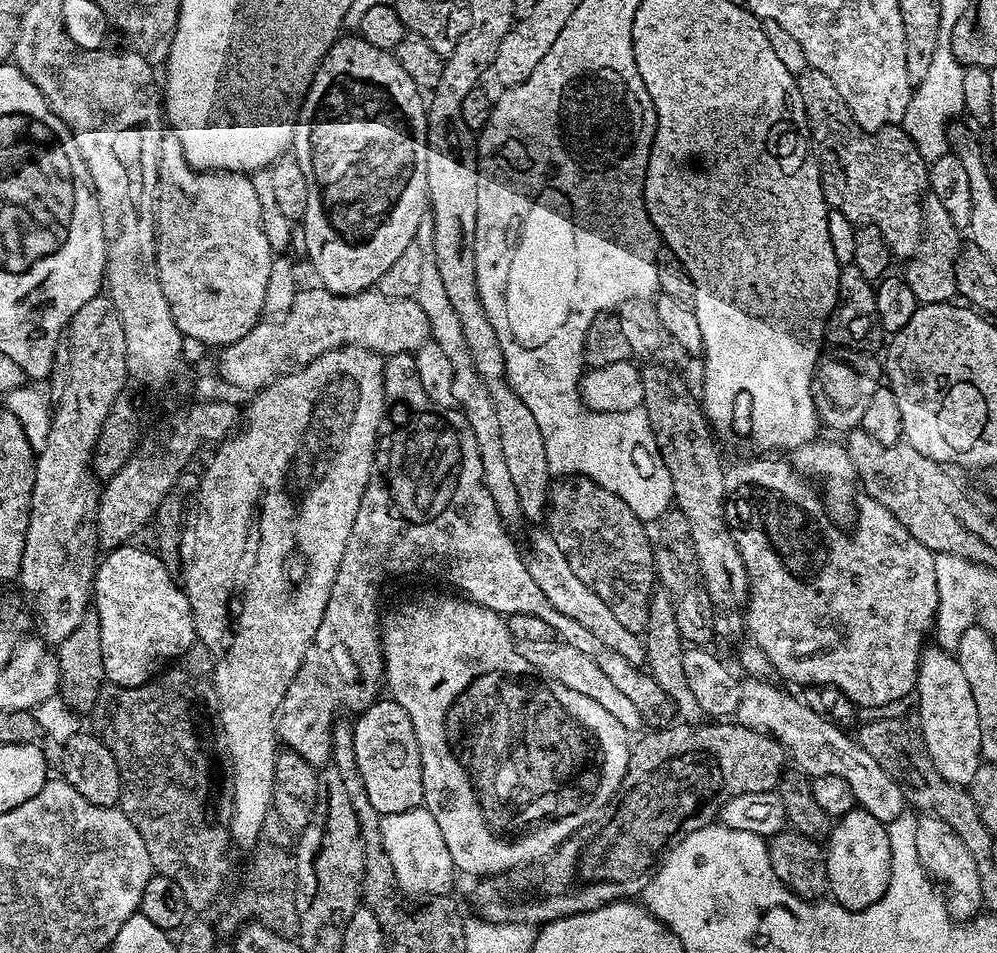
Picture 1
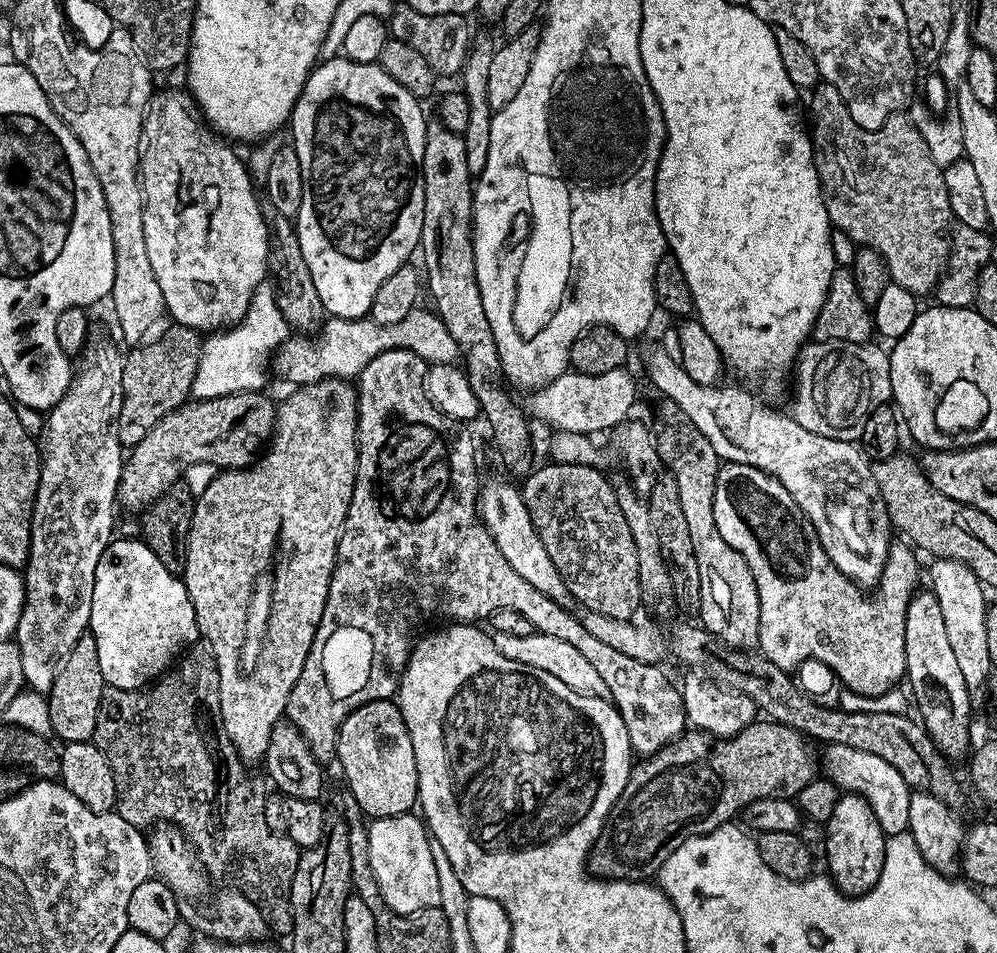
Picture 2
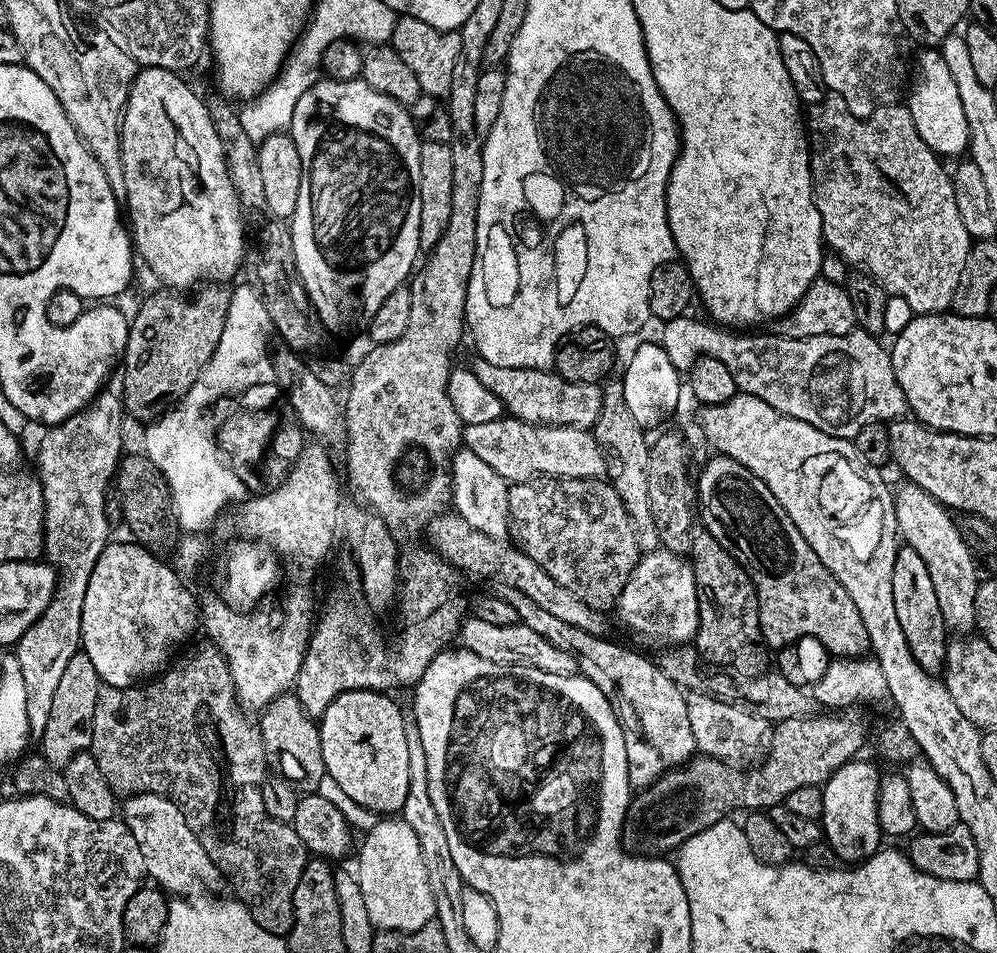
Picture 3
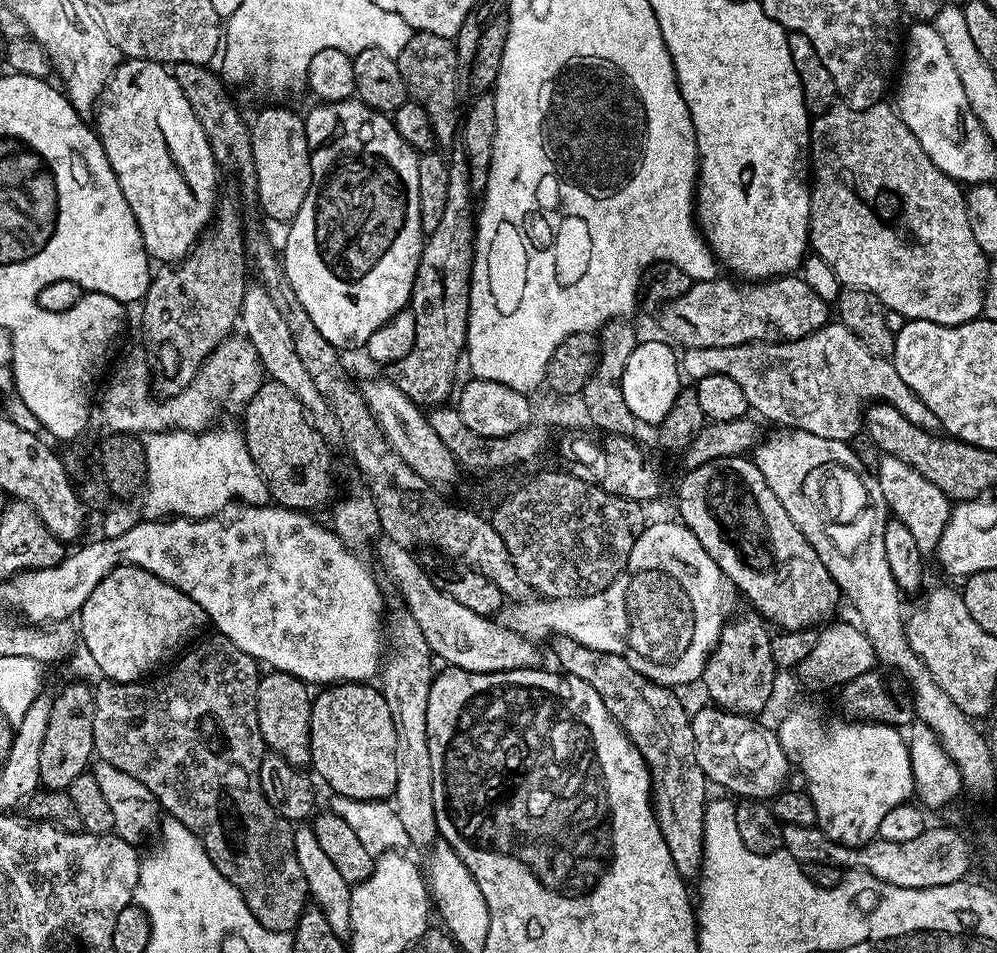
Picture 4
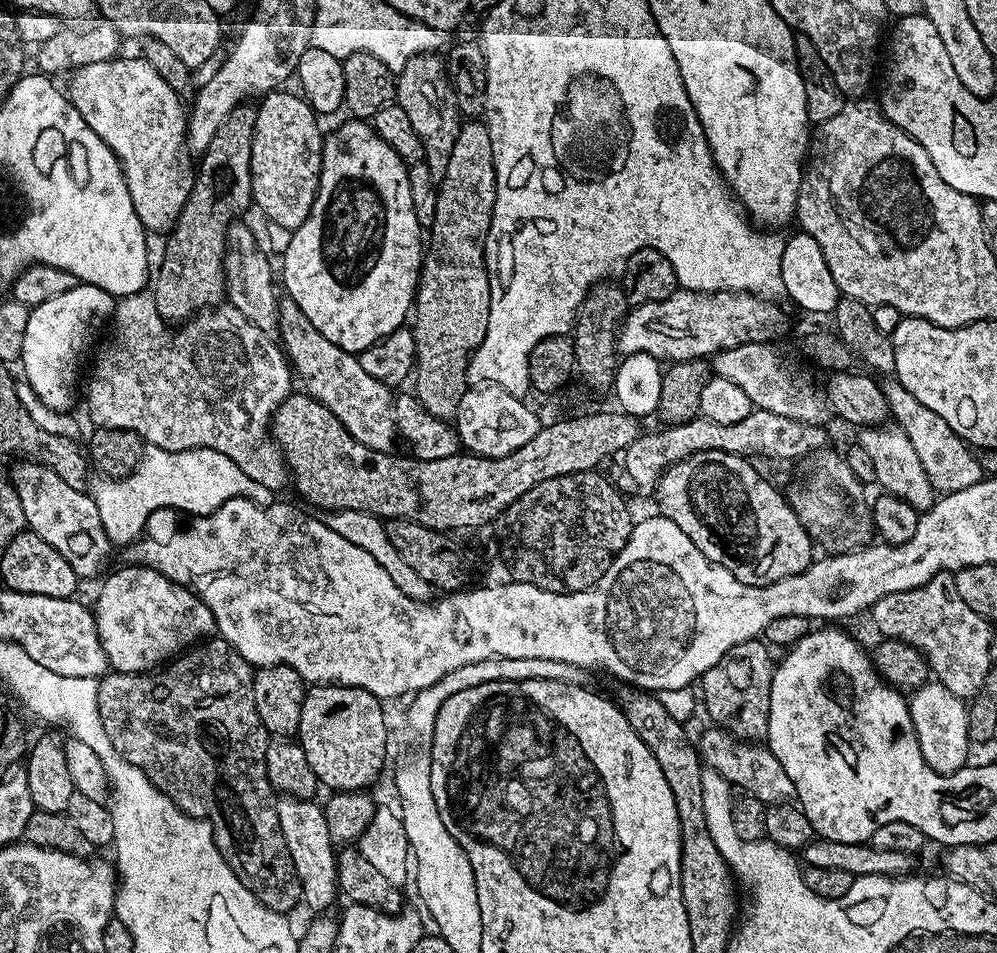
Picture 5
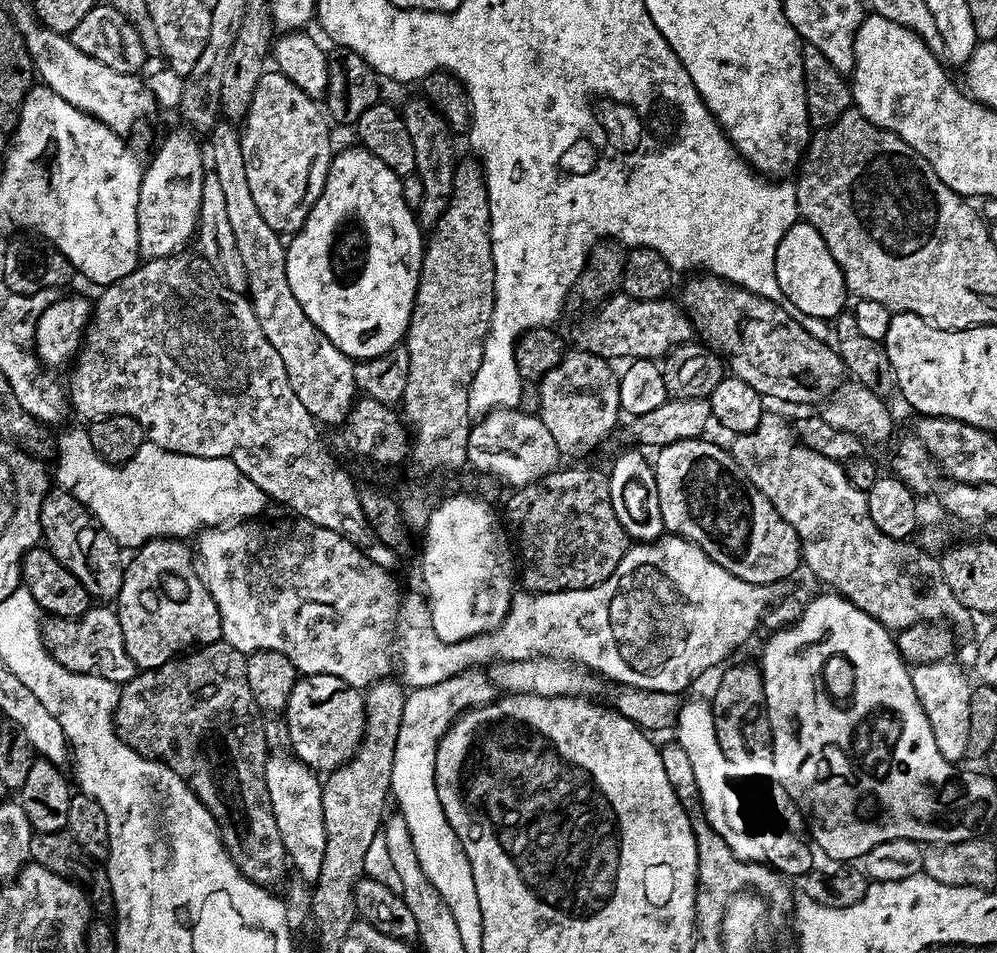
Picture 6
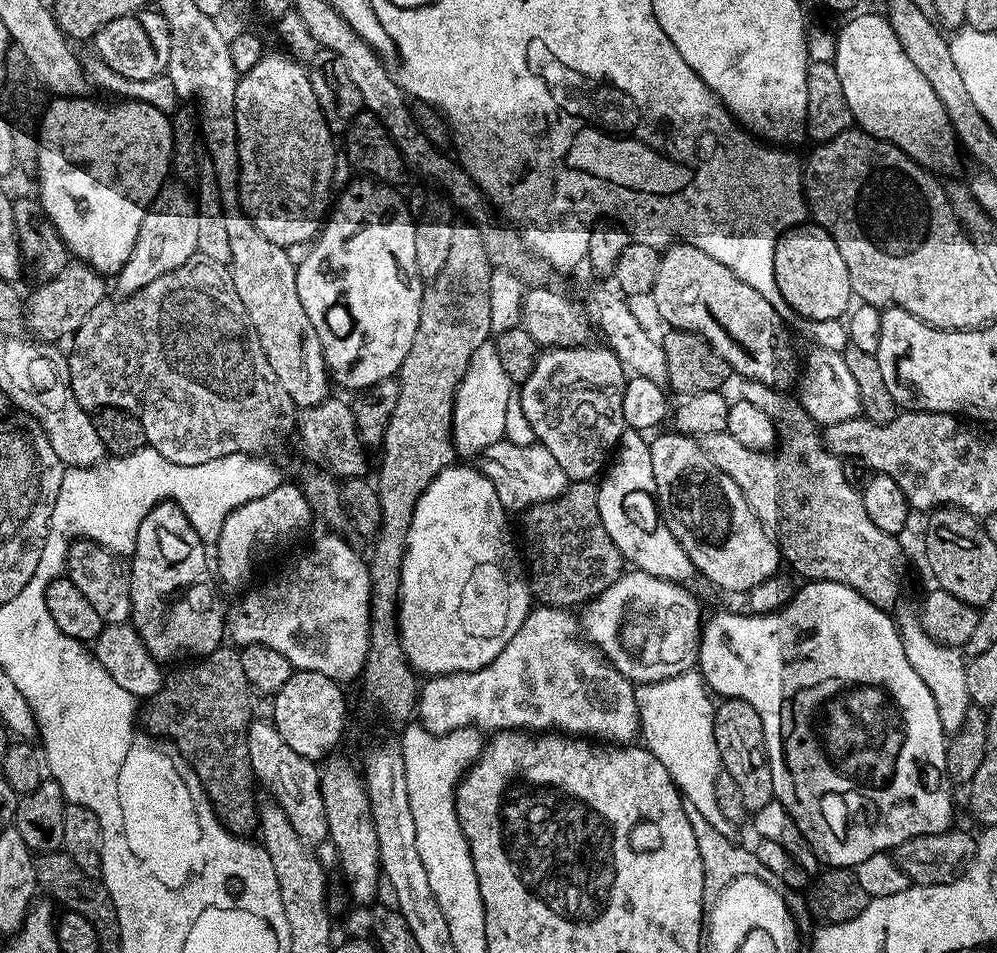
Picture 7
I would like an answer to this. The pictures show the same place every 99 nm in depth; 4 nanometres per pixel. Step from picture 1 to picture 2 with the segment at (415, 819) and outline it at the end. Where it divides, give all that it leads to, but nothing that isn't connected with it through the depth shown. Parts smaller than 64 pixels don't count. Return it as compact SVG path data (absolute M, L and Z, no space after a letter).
M416 814L381 816L368 824L370 870L386 906L397 916L412 918L439 909L438 866L434 864L433 843L423 819Z

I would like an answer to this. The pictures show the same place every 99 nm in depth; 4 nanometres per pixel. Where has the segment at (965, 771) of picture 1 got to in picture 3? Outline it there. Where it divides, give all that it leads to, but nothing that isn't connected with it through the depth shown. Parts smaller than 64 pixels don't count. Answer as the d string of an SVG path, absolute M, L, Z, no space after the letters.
M907 546L897 547L892 585L894 611L898 613L902 634L906 634L906 642L918 666L933 674L943 673L944 661L948 658L950 632L942 618L942 610L938 610L938 598L934 595L934 581L930 579L930 570L926 570L926 562L922 562L918 550Z

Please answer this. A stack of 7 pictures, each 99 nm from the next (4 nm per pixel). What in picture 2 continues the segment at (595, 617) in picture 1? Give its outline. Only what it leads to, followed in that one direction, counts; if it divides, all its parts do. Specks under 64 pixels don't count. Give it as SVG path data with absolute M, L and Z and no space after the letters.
M487 480L480 486L478 497L478 515L481 524L494 538L498 550L502 550L502 558L534 586L534 590L542 590L551 600L561 602L569 599L568 588L560 577L560 571L550 562L550 554L546 554L546 546L542 546L542 538L538 530L534 530L534 522L530 518L530 510L526 510L526 504L521 489L511 484L508 480Z

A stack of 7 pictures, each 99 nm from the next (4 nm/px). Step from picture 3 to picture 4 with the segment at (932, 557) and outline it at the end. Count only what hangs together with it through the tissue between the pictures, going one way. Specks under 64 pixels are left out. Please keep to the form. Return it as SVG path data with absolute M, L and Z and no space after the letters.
M881 455L880 464L875 468L876 480L882 486L882 498L886 498L888 511L897 520L901 520L918 541L918 550L926 554L935 553L938 542L942 538L942 530L946 530L946 522L950 518L954 504L934 482L926 482L914 466L902 462L902 458Z

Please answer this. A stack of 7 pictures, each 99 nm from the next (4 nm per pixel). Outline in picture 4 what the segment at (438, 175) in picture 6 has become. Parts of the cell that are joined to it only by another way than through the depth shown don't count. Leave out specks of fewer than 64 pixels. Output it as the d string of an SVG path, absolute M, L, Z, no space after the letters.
M413 31L410 42L402 46L402 54L395 56L398 70L402 70L402 78L408 87L408 94L411 99L416 100L426 110L426 118L430 118L430 126L434 126L437 145L443 146L457 139L462 123L462 108L456 105L456 62L455 43L447 36L430 34L429 32Z

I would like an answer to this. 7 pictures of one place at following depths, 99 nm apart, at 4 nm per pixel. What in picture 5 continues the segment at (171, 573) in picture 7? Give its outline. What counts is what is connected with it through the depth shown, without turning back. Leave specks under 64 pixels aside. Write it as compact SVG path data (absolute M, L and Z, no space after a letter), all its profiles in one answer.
M140 564L120 566L117 572L110 572L103 577L104 585L96 596L94 615L102 650L106 650L108 663L115 671L137 673L159 669L165 662L213 635L216 627L214 614L210 614L208 607L189 588L183 588L158 570L150 570Z

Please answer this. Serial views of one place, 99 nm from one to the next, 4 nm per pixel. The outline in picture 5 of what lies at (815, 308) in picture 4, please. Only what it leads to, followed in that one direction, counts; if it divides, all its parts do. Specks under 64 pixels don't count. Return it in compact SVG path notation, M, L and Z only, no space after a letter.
M678 290L674 295L665 300L651 300L645 304L635 305L621 323L618 348L624 356L633 356L641 352L642 354L650 354L653 358L661 362L675 362L677 360L712 358L717 352L728 351L732 347L742 346L744 343L772 342L775 341L775 336L782 335L788 328L788 316L776 304L779 303L775 299L765 298L754 292L689 292L687 290Z

